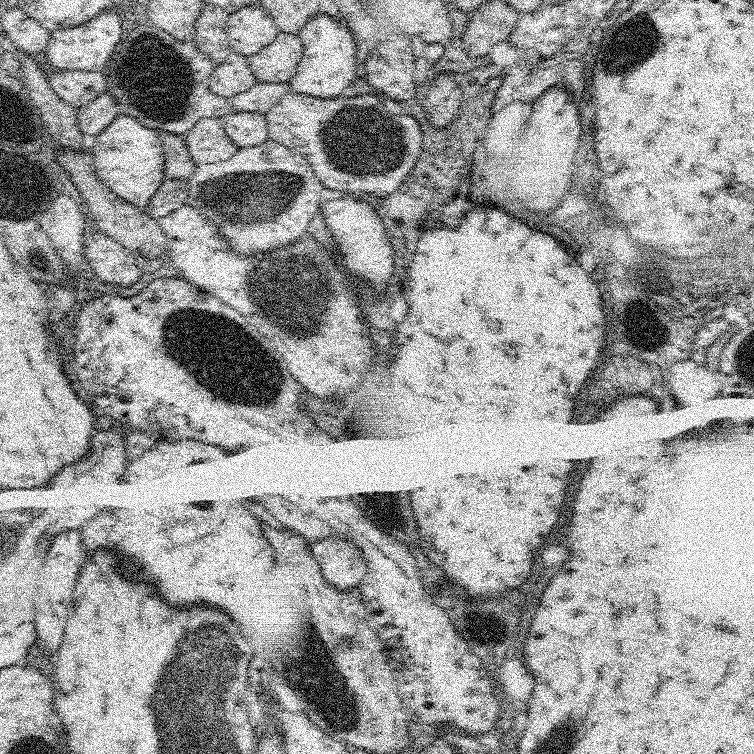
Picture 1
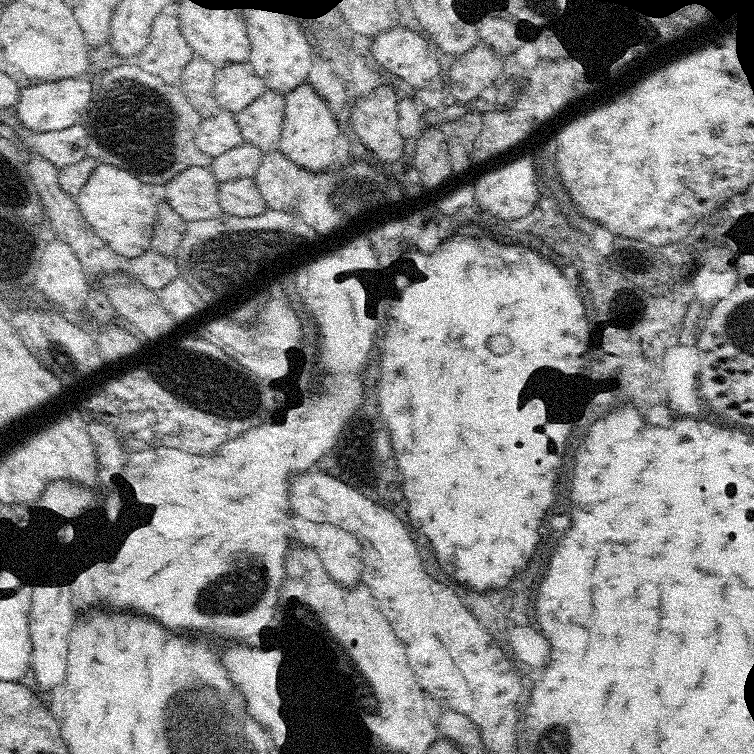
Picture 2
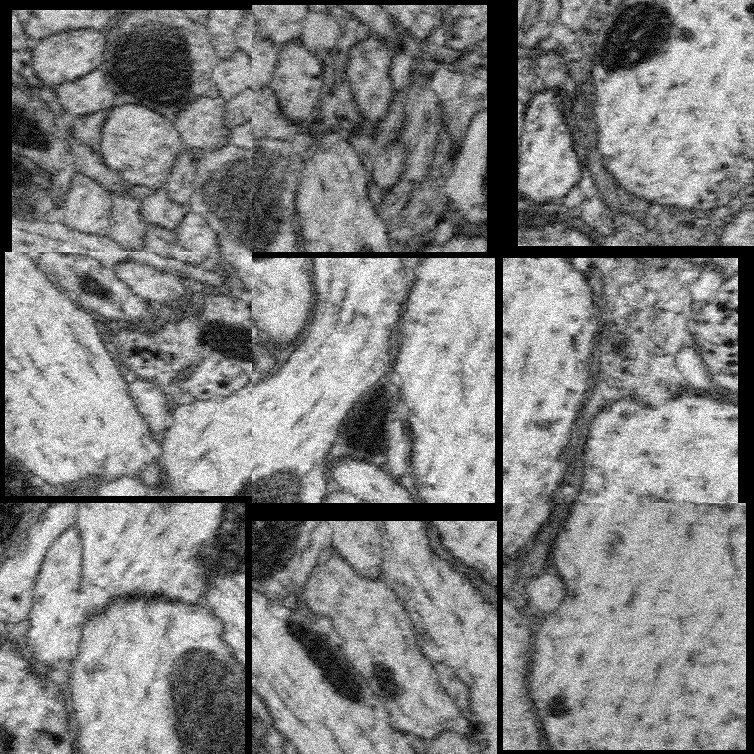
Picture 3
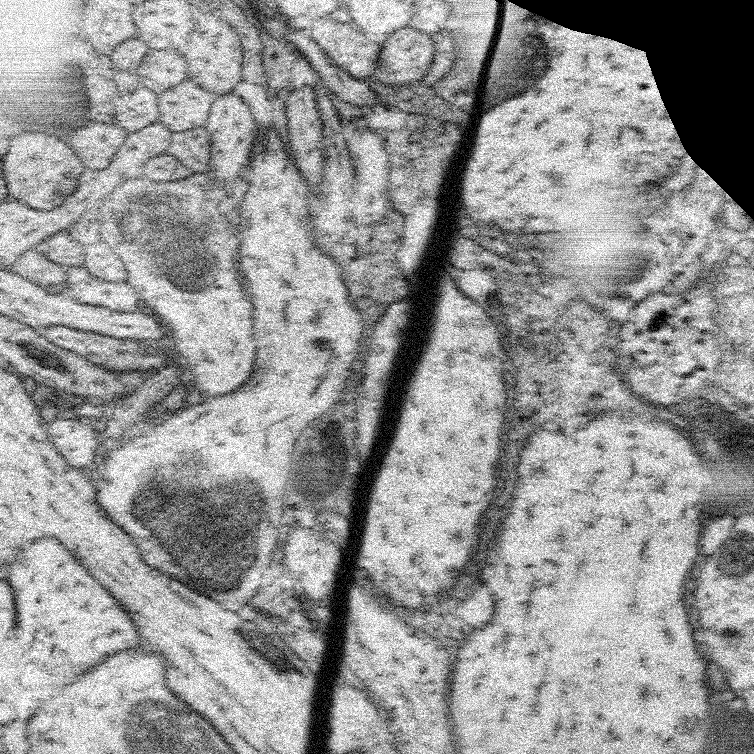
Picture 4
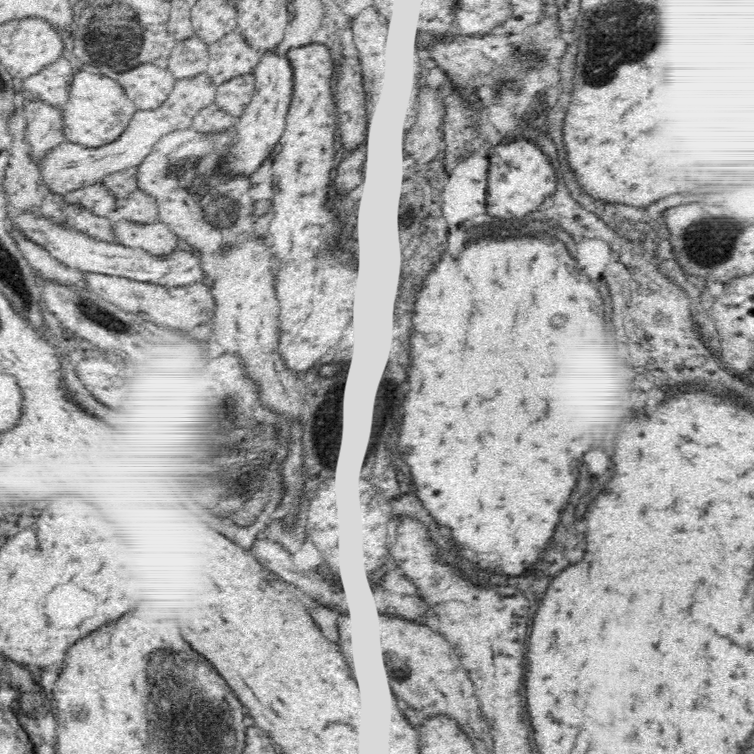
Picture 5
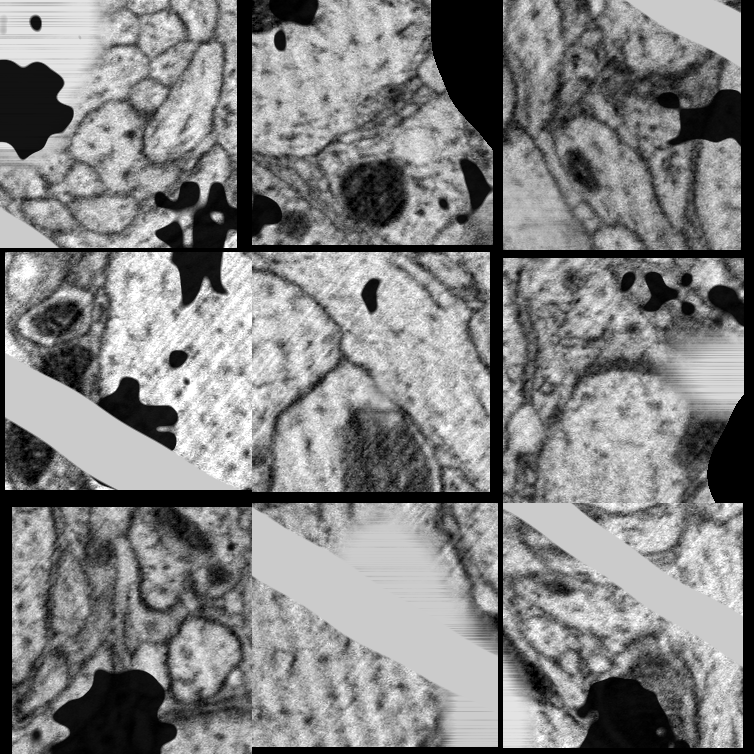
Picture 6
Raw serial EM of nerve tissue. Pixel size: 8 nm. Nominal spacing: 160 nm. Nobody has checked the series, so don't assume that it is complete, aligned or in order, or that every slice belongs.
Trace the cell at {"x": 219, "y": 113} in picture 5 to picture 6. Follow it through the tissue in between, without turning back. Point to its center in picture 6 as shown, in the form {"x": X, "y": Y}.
{"x": 148, "y": 96}

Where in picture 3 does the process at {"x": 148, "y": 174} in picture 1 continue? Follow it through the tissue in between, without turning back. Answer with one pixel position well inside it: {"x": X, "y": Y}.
{"x": 138, "y": 144}

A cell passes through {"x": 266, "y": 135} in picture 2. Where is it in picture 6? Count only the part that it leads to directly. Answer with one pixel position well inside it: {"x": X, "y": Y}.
{"x": 161, "y": 31}

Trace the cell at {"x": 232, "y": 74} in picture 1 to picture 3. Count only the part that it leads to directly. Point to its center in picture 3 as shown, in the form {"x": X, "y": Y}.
{"x": 236, "y": 73}

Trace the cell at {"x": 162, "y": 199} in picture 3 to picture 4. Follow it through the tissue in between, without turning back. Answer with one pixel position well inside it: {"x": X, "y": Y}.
{"x": 60, "y": 249}

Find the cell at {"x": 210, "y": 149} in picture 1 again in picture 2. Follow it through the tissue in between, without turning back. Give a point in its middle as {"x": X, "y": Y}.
{"x": 191, "y": 196}

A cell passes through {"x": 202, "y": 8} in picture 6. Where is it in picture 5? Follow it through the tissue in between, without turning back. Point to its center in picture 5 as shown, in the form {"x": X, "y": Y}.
{"x": 263, "y": 15}

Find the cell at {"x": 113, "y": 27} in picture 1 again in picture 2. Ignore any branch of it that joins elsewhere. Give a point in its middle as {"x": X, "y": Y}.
{"x": 56, "y": 104}

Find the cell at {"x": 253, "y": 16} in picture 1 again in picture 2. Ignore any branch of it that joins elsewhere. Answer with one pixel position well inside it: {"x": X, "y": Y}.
{"x": 234, "y": 88}

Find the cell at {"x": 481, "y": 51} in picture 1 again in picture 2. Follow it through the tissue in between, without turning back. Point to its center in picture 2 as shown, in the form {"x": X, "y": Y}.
{"x": 469, "y": 73}

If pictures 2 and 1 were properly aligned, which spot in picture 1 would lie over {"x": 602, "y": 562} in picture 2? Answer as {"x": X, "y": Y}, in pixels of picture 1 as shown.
{"x": 581, "y": 585}

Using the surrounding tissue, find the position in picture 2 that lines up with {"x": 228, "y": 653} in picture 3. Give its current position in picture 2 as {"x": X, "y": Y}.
{"x": 198, "y": 691}

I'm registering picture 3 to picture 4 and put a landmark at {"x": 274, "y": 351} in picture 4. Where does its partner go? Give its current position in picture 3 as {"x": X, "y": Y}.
{"x": 307, "y": 309}

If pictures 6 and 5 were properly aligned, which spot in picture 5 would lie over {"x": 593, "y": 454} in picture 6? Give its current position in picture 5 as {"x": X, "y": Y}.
{"x": 671, "y": 502}

